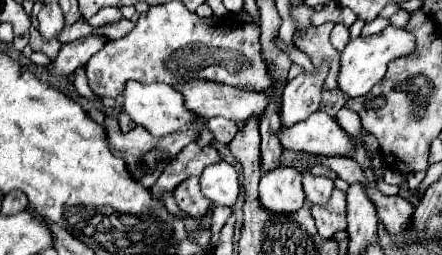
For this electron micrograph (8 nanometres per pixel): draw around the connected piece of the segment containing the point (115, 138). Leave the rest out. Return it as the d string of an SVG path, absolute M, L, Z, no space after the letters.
M105 117L105 133L107 133L107 141L109 141L109 149L113 153L117 153L125 163L127 169L131 173L131 177L135 181L139 181L145 189L151 189L153 183L157 181L157 177L161 175L161 171L165 169L165 165L183 149L187 147L191 141L195 141L195 135L191 131L185 133L175 133L175 135L167 135L167 137L153 137L145 127L135 127L129 133L121 133L117 121L113 117Z

